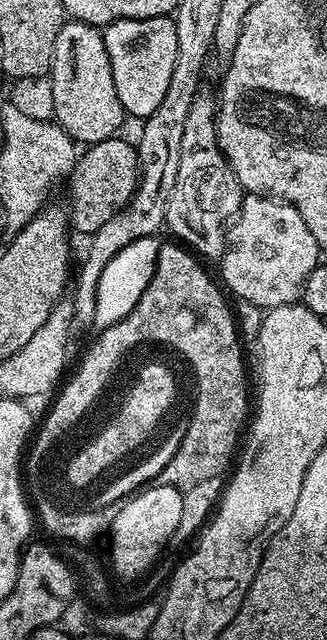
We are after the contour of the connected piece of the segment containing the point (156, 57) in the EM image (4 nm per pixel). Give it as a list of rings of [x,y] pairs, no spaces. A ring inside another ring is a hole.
[[[172,16],[142,18],[141,20],[116,20],[103,29],[106,54],[110,58],[110,70],[114,74],[114,90],[118,90],[118,102],[122,102],[129,117],[143,118],[154,114],[170,87],[170,74],[174,74],[174,58],[178,58],[178,30]]]

